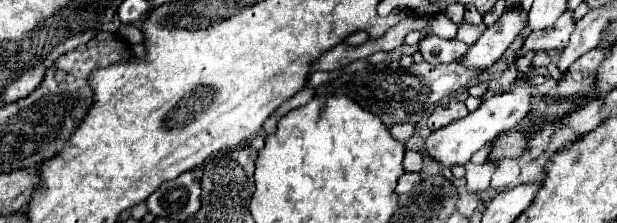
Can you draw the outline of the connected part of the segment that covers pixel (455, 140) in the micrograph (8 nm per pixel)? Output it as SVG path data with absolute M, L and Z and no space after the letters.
M527 74L517 76L507 92L501 92L501 94L495 94L495 96L483 100L475 112L469 112L465 118L459 118L447 126L435 130L425 142L425 152L445 166L465 164L485 142L491 142L499 134L521 124L521 120L529 114L533 90L535 90L535 84L529 80Z

